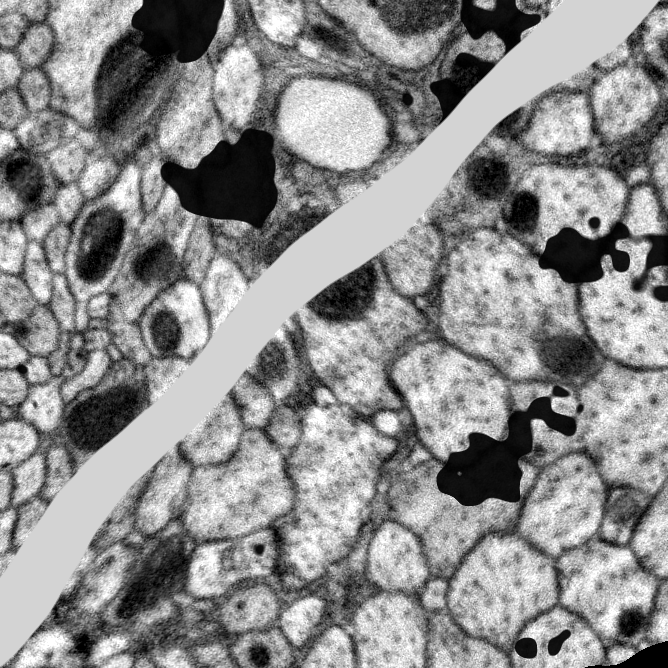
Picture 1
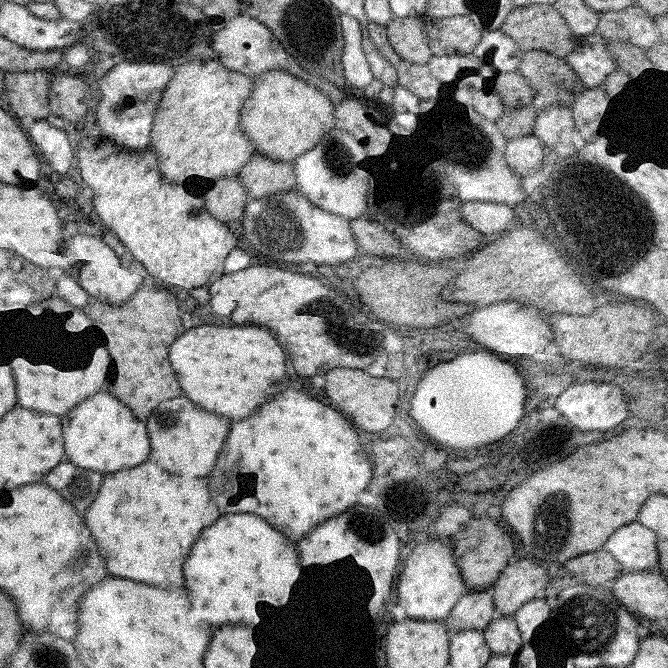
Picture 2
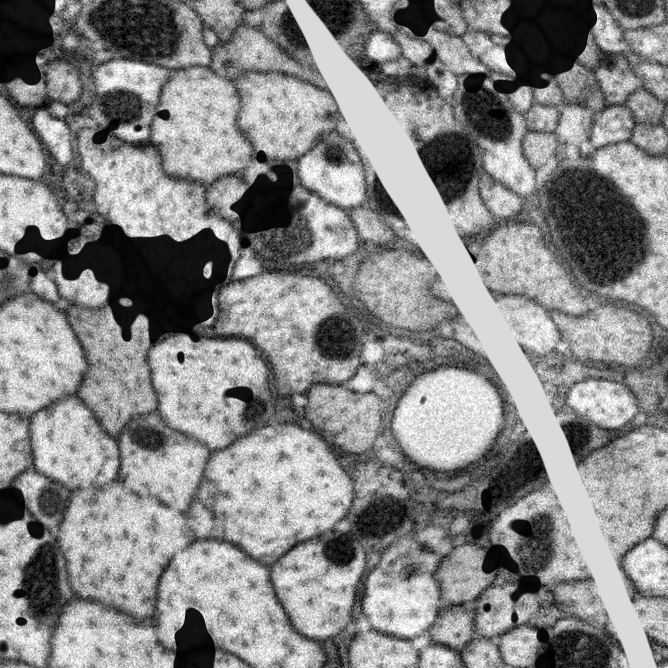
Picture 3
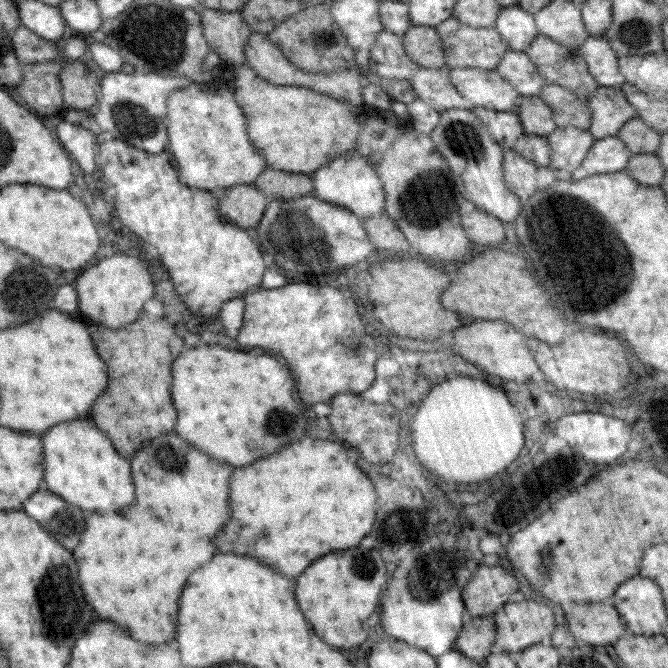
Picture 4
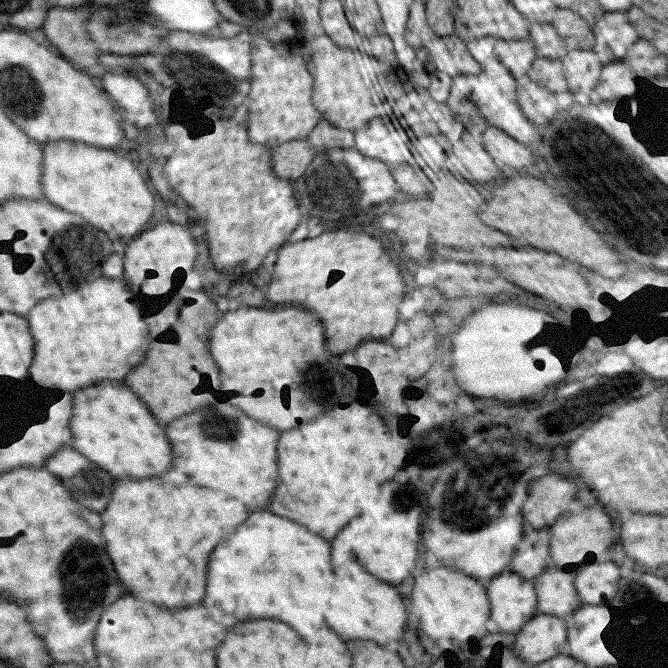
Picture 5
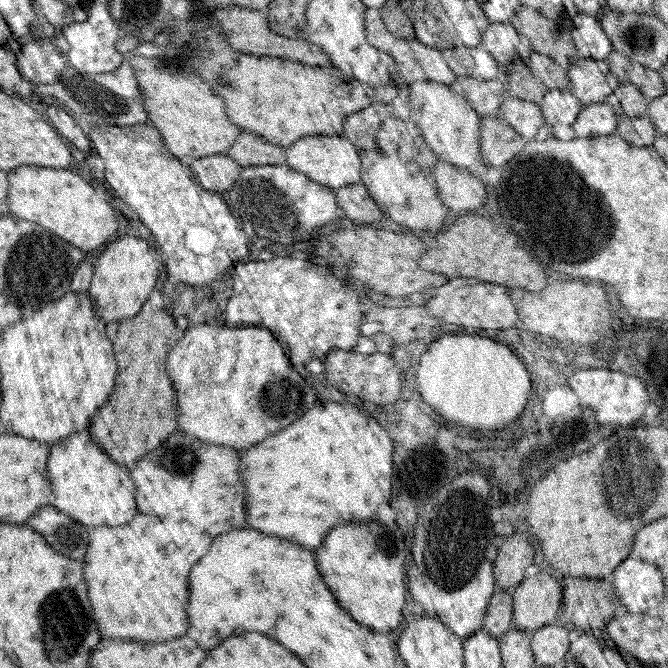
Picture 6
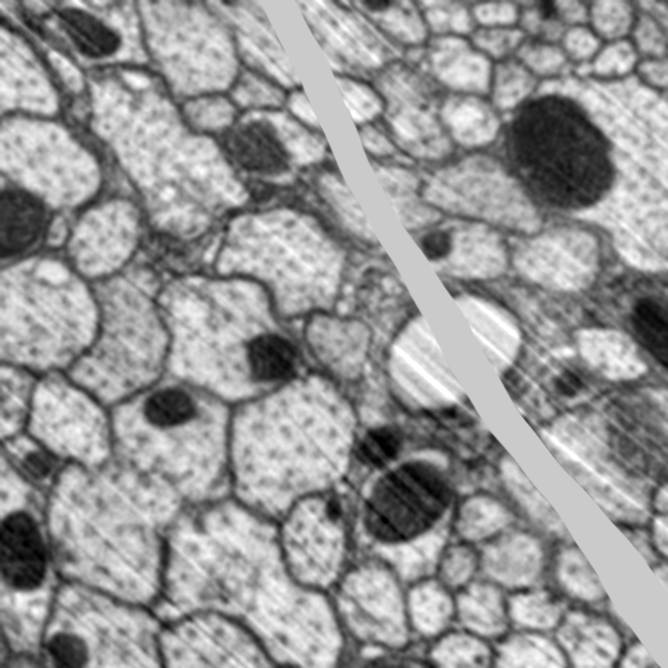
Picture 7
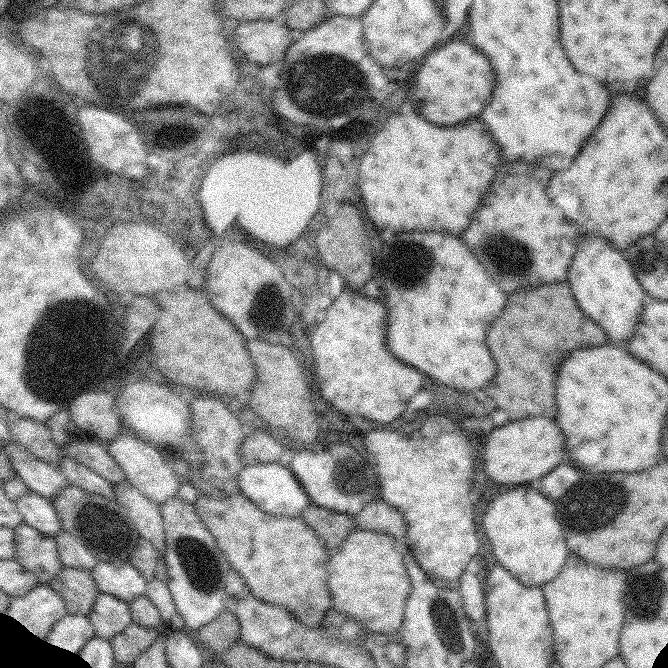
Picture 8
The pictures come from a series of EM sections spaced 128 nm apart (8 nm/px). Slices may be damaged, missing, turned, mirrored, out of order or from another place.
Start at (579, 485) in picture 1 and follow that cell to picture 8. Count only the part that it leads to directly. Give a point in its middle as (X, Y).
(607, 290)

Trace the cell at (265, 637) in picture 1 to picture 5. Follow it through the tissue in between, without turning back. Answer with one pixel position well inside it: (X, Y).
(63, 28)

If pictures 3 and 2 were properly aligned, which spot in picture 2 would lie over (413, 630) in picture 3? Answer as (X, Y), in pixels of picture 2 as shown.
(448, 611)

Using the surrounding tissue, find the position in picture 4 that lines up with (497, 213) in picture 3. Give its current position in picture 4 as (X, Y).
(486, 245)

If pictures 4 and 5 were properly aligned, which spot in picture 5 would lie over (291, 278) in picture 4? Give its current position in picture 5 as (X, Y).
(325, 226)

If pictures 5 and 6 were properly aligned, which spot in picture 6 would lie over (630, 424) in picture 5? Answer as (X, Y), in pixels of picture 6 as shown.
(575, 484)

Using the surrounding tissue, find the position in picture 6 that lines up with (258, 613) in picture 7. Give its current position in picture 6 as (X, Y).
(303, 638)

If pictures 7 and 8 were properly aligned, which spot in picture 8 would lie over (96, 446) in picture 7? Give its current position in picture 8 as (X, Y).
(587, 264)

